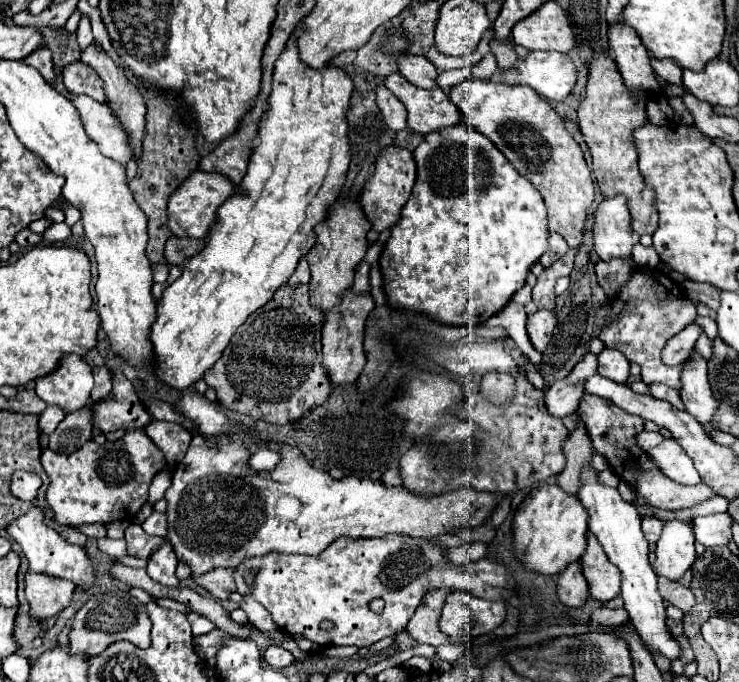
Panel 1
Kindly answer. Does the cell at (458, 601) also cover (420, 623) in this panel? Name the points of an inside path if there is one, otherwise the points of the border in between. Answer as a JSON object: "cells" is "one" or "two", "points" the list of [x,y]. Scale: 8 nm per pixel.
{"cells":"two","points":[[450,591],[445,598],[439,620],[440,631],[450,637]]}

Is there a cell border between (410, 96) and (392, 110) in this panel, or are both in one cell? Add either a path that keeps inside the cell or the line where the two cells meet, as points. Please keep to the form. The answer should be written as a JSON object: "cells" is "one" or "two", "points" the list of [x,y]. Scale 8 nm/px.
{"cells":"two","points":[[382,81],[403,102],[404,107],[407,108],[408,129]]}

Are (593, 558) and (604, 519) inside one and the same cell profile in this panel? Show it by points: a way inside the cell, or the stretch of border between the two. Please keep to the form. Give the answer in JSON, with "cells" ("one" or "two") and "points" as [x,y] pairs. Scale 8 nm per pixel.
{"cells":"two","points":[[588,533],[593,534],[599,540],[599,544],[603,547],[607,558],[619,569],[622,576],[620,595]]}

